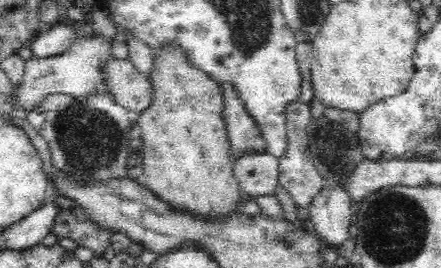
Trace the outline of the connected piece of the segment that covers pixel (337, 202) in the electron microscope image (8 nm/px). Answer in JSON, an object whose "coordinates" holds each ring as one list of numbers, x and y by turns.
{"coordinates":[[329,183,312,200,306,212,317,236,326,244,338,248,351,238,348,233,350,216,354,213,350,210,351,202,341,188]]}

